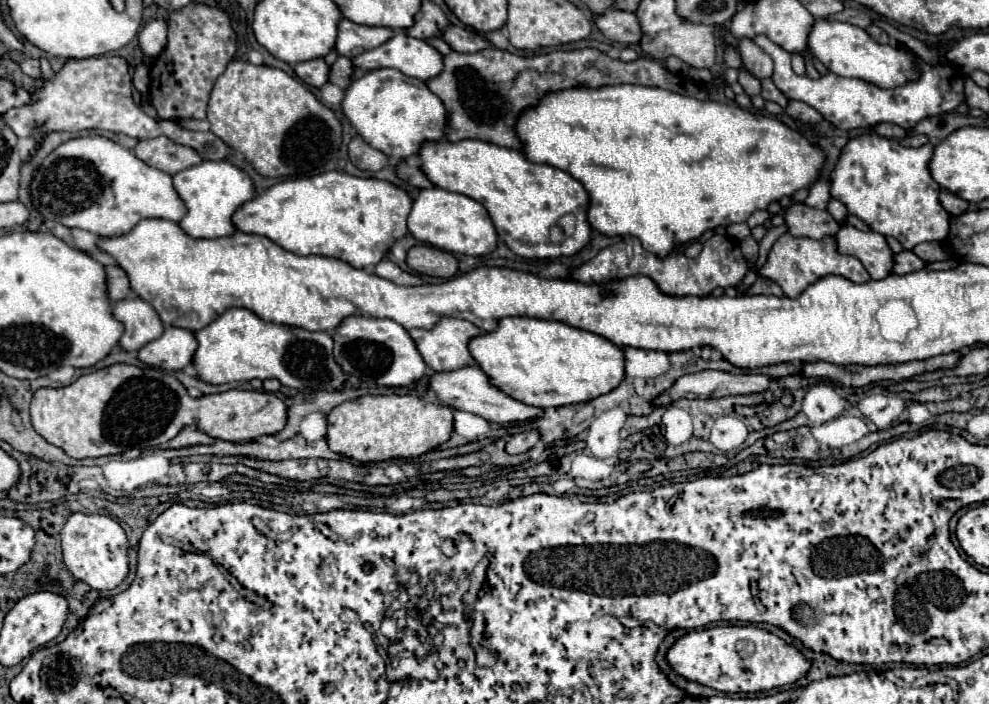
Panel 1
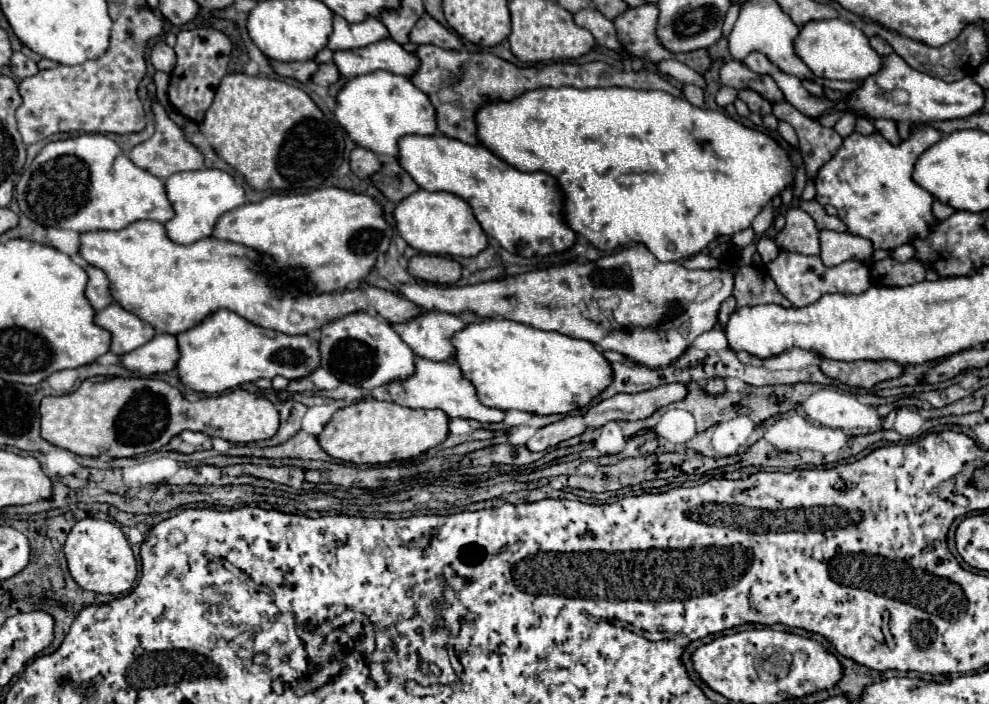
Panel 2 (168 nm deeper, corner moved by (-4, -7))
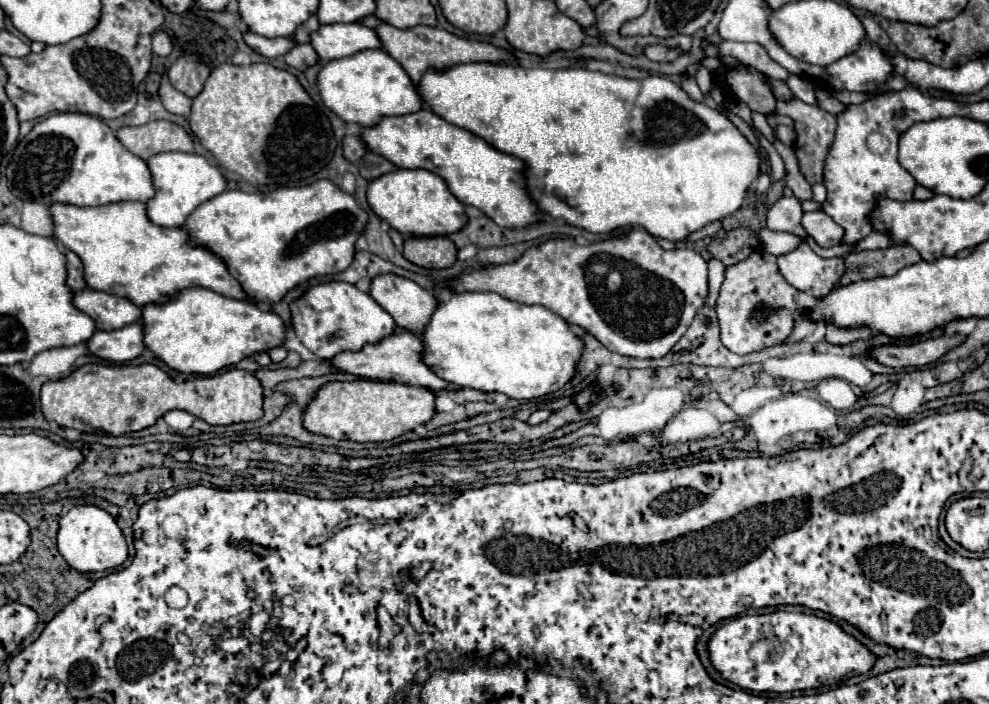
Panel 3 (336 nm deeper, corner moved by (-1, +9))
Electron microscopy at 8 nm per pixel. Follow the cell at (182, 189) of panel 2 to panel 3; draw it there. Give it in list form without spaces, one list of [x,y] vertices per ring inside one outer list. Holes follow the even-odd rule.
[[[162,152],[156,154],[148,160],[152,178],[154,178],[154,188],[156,196],[146,202],[146,212],[148,218],[166,228],[182,226],[186,218],[206,200],[222,194],[228,188],[228,182],[224,174],[220,172],[218,166],[210,164],[204,156],[200,154],[186,154],[186,152]]]

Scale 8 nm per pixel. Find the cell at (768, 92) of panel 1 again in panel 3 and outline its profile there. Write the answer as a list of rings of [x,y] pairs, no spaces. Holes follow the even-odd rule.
[[[798,98],[792,100],[778,100],[776,102],[776,112],[778,114],[786,114],[794,120],[794,128],[796,128],[796,144],[794,144],[794,152],[798,156],[800,162],[800,172],[804,174],[804,178],[810,184],[818,184],[822,182],[822,168],[824,168],[824,158],[826,158],[826,150],[834,140],[834,130],[836,130],[836,116],[832,116],[830,112],[822,110],[820,106],[810,106]]]

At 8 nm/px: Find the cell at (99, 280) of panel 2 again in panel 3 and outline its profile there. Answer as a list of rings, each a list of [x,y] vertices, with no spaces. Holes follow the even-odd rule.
[[[64,252],[68,258],[68,286],[74,292],[80,292],[84,288],[88,288],[86,280],[84,280],[84,268],[82,268],[82,260],[74,254],[74,252]]]

